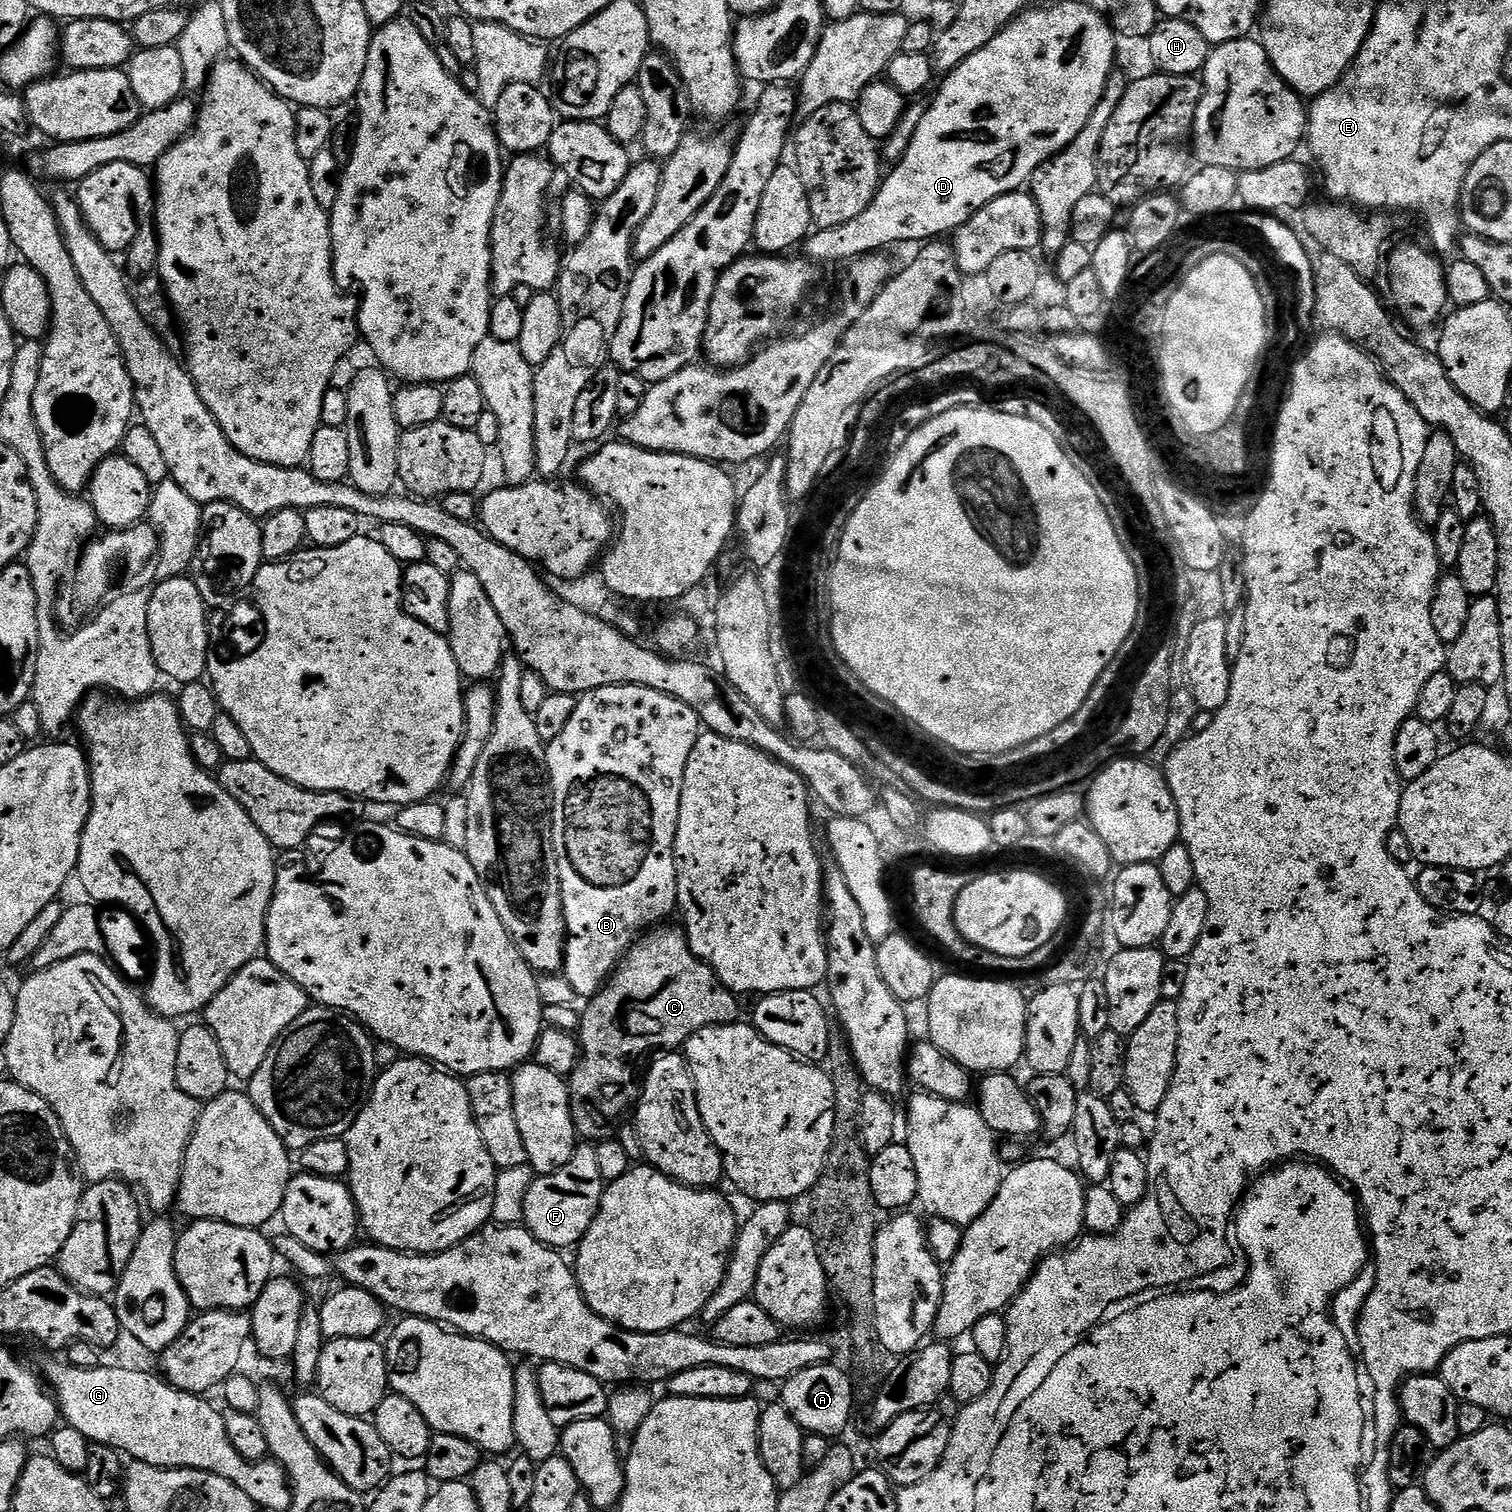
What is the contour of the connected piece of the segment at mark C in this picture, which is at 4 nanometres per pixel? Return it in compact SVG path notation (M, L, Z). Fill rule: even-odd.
M656 926L643 933L625 952L604 987L582 1008L578 1023L580 1061L570 1077L572 1117L581 1125L619 1125L625 1119L623 1116L627 1112L629 1115L637 1105L641 1090L637 1080L653 1057L683 1049L684 1043L698 1034L698 1030L719 1024L735 1024L741 1019L741 997L731 992L716 976L716 971L706 961L699 960L694 950L690 950L687 931L680 926L664 927L668 926Z

